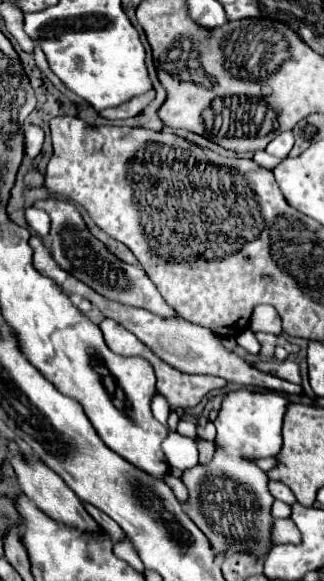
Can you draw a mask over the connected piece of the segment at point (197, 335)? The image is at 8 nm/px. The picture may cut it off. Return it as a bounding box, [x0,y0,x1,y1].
[30,236,302,394]

